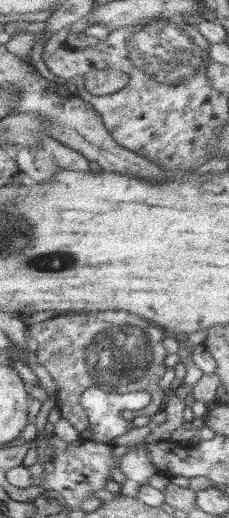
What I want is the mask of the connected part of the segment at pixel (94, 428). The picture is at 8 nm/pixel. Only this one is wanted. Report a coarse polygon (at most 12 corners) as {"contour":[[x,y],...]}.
{"contour":[[87,388],[80,399],[92,440],[109,443],[133,429],[123,410],[150,404],[150,393]]}

